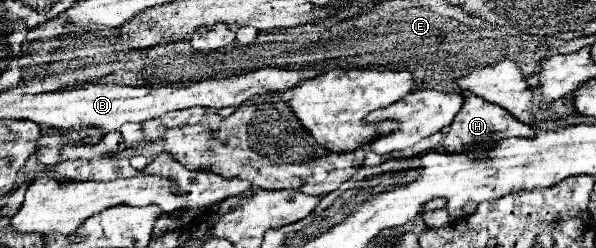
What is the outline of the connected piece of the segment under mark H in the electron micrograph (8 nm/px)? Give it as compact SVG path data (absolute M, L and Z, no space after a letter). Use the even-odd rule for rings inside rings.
M468 95L464 99L462 109L458 111L458 115L454 117L454 121L450 123L446 137L444 137L444 149L446 153L466 153L466 155L484 155L488 151L492 151L496 147L496 143L500 143L506 137L534 137L534 127L520 123L518 119L514 119L506 109L484 101L478 95Z

